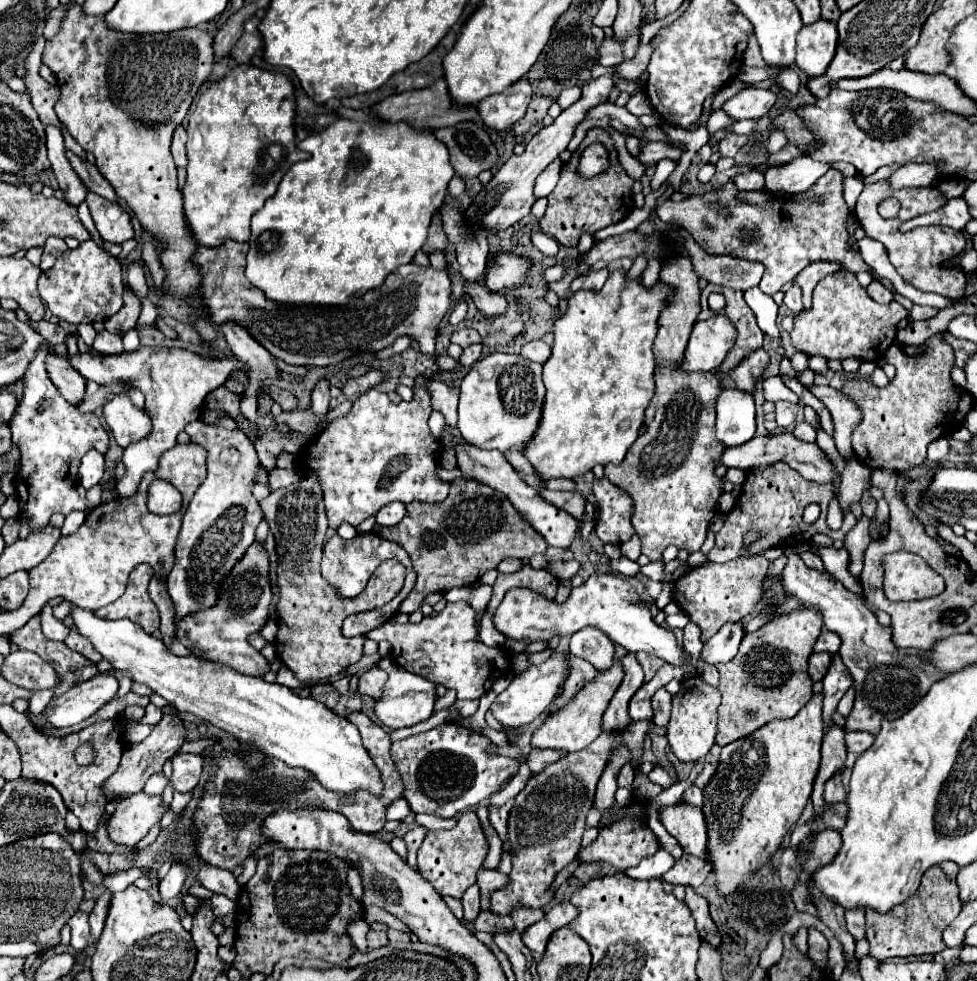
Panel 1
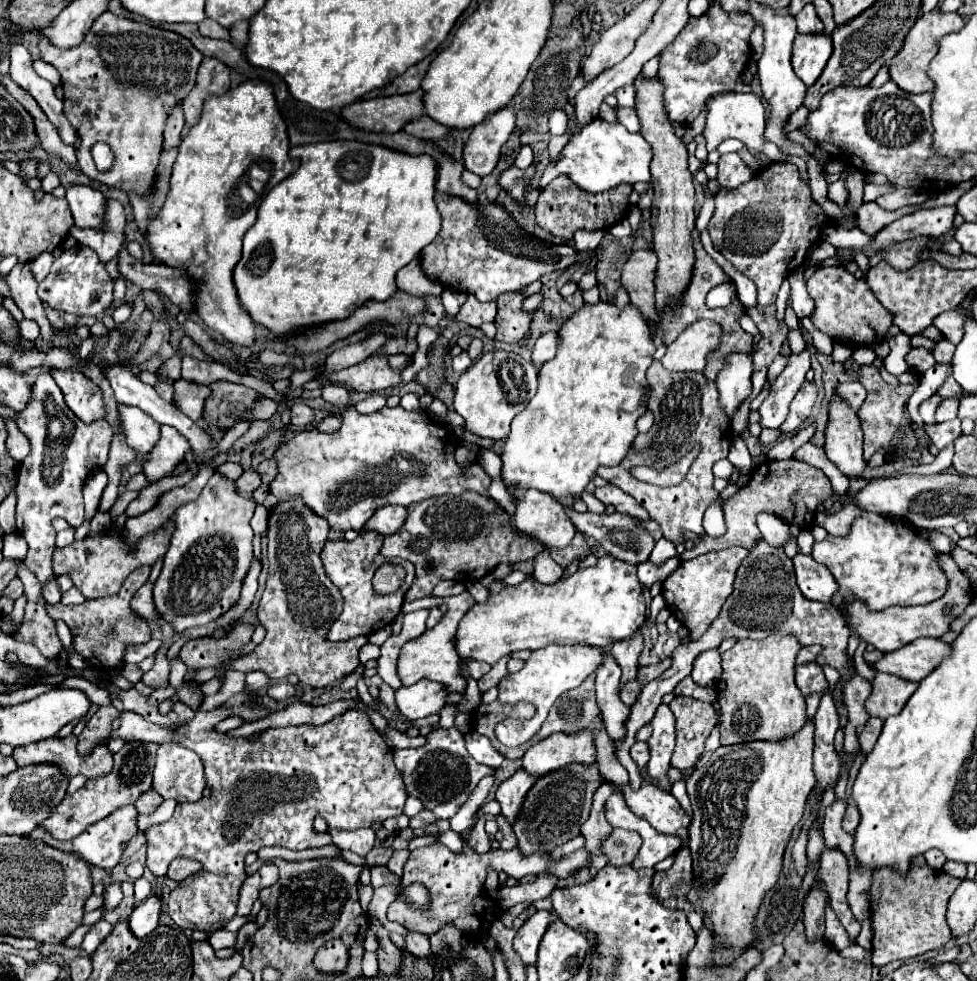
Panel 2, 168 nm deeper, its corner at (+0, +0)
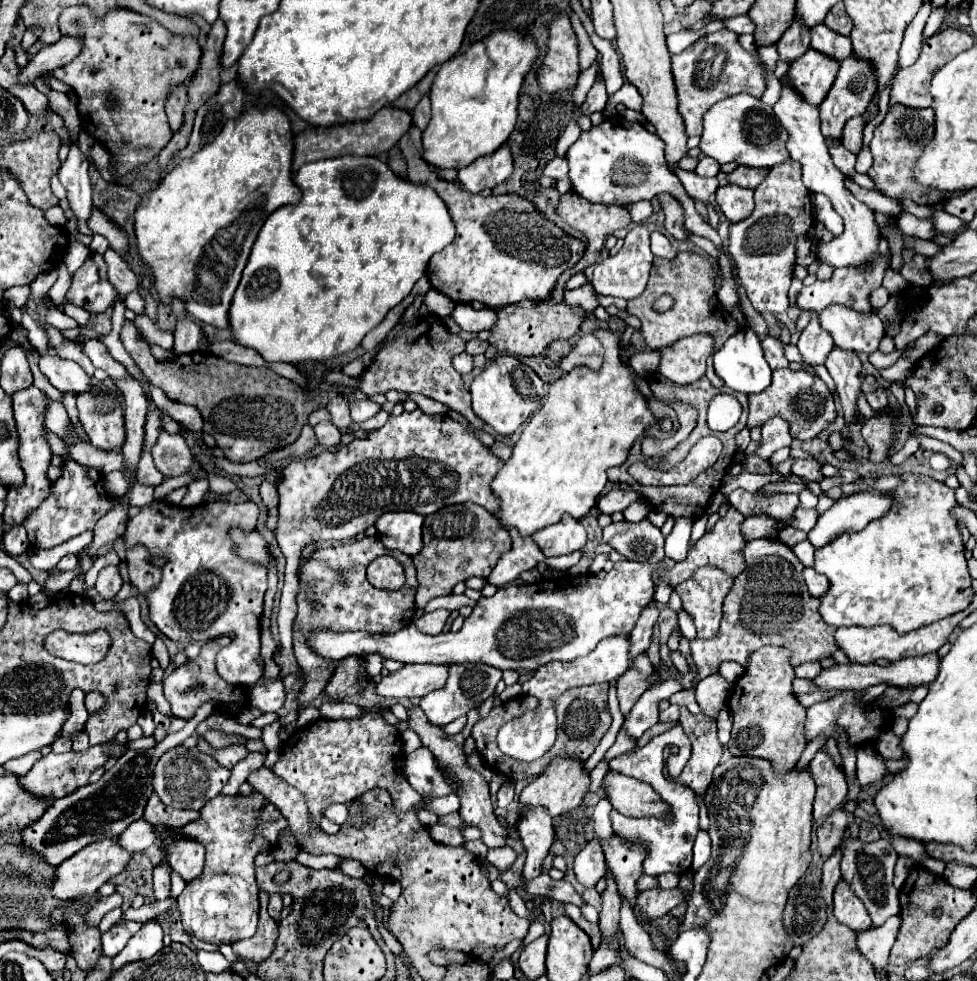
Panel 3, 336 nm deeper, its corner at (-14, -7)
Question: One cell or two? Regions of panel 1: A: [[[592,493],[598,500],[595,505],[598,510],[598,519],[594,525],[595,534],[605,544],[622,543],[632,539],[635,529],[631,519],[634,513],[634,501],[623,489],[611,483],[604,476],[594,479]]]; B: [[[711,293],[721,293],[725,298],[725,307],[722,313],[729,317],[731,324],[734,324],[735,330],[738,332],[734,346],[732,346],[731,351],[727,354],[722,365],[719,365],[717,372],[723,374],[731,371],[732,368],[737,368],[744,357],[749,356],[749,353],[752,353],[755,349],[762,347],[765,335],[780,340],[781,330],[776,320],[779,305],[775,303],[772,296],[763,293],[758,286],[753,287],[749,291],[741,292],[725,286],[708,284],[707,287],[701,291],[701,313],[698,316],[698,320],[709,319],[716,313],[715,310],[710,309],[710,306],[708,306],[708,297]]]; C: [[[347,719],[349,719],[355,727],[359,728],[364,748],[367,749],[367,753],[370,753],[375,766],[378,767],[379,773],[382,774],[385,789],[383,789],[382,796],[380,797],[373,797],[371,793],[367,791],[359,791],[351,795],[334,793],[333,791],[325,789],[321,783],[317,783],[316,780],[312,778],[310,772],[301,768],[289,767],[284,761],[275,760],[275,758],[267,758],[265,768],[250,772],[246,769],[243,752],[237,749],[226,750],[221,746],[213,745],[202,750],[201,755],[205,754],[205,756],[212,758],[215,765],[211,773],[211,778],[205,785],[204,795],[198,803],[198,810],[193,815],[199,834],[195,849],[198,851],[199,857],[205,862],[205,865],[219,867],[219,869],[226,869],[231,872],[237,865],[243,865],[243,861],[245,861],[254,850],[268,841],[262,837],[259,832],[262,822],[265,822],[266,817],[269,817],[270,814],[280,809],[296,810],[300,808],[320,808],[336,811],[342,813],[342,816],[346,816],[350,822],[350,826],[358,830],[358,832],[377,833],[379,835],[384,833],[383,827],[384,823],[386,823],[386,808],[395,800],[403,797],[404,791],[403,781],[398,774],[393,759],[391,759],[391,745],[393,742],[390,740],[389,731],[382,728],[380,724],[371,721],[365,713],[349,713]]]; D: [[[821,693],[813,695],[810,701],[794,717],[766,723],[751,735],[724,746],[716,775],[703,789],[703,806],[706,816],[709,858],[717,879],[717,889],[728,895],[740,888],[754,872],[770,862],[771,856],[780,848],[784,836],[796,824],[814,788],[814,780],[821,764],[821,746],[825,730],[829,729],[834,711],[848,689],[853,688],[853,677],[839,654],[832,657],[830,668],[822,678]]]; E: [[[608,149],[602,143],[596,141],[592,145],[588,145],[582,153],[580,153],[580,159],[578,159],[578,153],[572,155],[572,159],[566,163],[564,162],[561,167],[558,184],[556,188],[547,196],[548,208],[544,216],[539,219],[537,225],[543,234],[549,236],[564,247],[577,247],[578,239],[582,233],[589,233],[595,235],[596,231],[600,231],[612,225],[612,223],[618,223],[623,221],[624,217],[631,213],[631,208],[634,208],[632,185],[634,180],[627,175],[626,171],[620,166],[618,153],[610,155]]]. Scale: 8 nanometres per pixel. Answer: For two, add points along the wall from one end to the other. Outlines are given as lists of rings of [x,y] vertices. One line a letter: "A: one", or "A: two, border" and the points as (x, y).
A: one
B: two, border (743, 292), (743, 298), (753, 313), (757, 326), (765, 334)
C: one
D: two, border (822, 692), (822, 719), (825, 729)
E: two, border (578, 159), (576, 174), (583, 179), (603, 173), (609, 166), (610, 159)

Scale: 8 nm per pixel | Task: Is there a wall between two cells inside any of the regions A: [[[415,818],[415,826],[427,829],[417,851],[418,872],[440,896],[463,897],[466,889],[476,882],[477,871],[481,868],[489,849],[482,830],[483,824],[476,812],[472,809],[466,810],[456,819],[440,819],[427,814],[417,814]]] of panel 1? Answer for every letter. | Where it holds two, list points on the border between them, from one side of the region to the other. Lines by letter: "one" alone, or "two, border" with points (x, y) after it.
A: two, border (456, 819), (456, 822), (449, 828), (427, 830)

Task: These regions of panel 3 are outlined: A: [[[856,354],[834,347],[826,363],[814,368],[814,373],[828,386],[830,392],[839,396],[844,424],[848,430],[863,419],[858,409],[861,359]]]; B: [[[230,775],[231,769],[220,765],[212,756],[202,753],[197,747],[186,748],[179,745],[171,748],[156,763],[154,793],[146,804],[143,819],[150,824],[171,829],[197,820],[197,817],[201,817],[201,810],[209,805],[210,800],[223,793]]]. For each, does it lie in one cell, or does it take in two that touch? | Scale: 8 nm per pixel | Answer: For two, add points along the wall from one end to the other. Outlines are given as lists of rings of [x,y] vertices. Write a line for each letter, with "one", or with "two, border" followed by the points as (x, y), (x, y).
A: two, border (825, 364), (829, 375), (835, 383), (835, 391), (838, 394)
B: two, border (155, 792), (165, 805), (180, 809), (197, 810), (199, 812)

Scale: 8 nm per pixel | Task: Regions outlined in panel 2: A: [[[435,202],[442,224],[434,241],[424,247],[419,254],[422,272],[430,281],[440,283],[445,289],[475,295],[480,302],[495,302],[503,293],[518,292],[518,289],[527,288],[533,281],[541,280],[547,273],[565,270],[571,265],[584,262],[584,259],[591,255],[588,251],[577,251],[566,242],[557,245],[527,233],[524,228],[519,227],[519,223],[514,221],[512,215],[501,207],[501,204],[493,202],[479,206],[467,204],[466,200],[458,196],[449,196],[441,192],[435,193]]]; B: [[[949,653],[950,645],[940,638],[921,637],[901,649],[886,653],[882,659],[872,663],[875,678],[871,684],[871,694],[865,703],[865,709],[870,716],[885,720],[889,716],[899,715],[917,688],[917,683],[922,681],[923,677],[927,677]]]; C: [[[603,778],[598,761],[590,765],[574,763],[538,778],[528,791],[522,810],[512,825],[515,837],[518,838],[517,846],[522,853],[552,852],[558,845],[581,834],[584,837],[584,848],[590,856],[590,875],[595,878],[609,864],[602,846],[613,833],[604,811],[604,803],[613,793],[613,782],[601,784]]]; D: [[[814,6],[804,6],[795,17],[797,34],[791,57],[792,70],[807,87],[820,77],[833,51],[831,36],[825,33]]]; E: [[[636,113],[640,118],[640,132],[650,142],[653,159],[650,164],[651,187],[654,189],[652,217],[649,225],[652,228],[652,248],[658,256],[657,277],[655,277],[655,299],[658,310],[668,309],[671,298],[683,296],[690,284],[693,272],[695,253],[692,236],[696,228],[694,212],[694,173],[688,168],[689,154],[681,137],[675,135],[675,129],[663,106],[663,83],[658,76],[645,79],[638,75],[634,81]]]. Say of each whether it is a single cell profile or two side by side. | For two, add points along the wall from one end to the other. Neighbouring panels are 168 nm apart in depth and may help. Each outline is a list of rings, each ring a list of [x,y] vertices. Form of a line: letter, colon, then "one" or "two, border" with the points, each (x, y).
A: one
B: two, border (875, 672), (887, 672), (901, 676), (916, 684)
C: two, border (601, 784), (593, 792), (591, 807), (588, 816), (579, 828), (580, 833)
D: two, border (824, 32), (815, 34), (797, 33)
E: one

